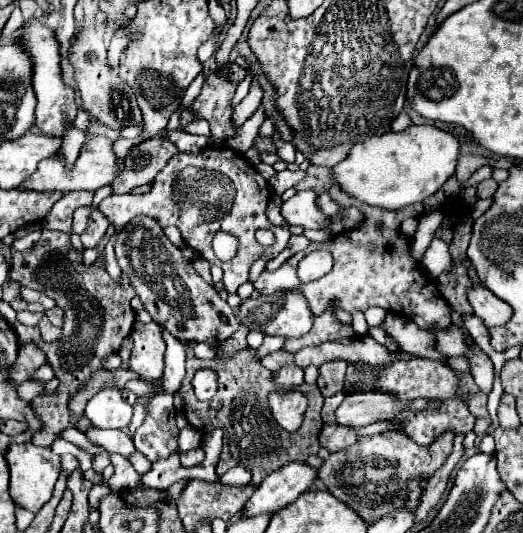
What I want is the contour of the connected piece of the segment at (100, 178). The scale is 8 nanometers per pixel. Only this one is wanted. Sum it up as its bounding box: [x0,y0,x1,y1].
[19,135,117,193]

